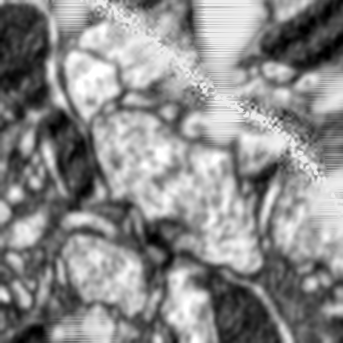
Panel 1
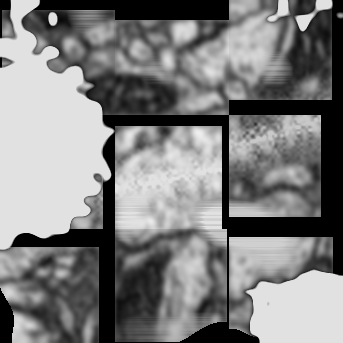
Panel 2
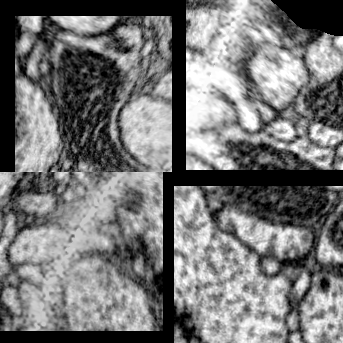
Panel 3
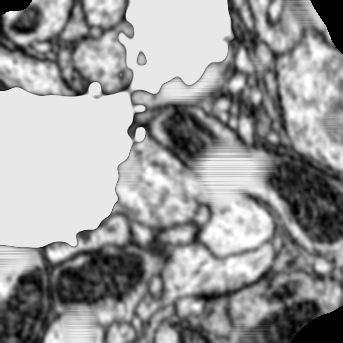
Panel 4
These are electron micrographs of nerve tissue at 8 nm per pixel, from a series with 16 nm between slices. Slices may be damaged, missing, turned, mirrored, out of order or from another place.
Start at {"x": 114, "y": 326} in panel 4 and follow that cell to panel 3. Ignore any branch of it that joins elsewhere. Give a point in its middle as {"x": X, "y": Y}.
{"x": 326, "y": 136}

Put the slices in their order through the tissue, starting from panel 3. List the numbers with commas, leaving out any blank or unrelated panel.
3, 2, 1, 4

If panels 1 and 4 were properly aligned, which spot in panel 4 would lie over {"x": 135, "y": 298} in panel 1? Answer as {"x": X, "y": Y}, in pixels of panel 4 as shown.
{"x": 84, "y": 58}

